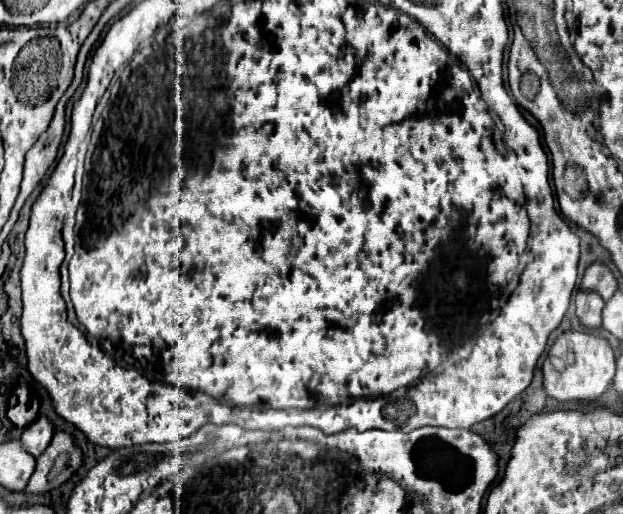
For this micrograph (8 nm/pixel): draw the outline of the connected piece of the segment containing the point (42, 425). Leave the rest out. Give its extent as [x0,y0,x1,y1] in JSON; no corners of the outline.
[21,415,55,457]

